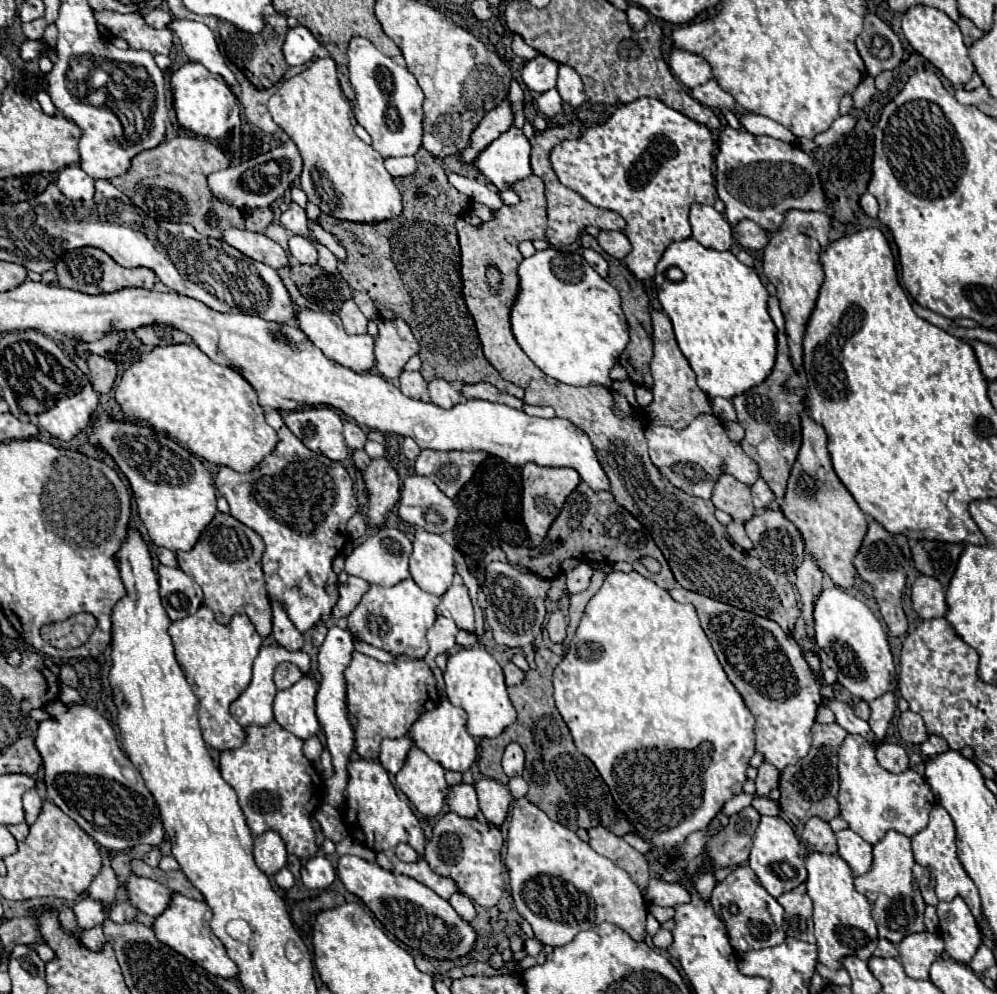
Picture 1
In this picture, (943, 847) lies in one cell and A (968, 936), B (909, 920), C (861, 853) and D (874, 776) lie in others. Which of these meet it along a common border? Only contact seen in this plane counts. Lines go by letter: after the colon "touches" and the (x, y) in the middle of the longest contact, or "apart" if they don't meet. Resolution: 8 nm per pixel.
A: touches (964, 902)
B: touches (912, 850)
C: apart
D: touches (927, 822)

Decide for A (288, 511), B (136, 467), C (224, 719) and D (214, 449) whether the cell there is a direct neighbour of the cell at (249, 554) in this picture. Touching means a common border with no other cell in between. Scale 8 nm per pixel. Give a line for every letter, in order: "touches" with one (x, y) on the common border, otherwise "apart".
A: touches (262, 551)
B: touches (199, 536)
C: touches (232, 617)
D: apart

